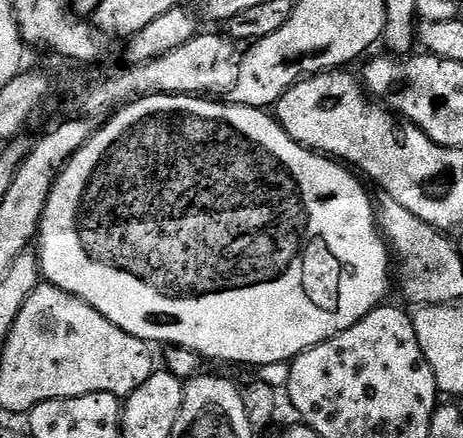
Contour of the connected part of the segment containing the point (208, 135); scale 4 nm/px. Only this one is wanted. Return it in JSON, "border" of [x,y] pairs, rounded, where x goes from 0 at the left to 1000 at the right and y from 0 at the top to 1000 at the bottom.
{"border":[[[330,212],[324,221],[296,221],[294,228],[279,231],[266,244],[253,247],[240,260],[244,267],[227,285],[218,283],[210,292],[201,313],[145,368],[136,386],[123,395],[119,413],[112,416],[112,434],[104,447],[104,461],[91,482],[82,548],[73,559],[76,575],[86,589],[86,628],[102,648],[114,651],[184,687],[194,701],[210,705],[229,728],[238,728],[238,737],[246,737],[263,756],[272,756],[309,779],[322,783],[348,779],[348,790],[406,797],[415,806],[432,808],[434,817],[441,820],[460,815],[467,824],[512,824],[518,833],[546,833],[546,838],[600,829],[603,824],[629,826],[631,817],[641,815],[648,806],[659,806],[670,792],[678,792],[698,779],[711,779],[721,765],[765,747],[765,737],[780,733],[797,710],[810,705],[814,696],[836,680],[829,676],[838,669],[838,642],[842,651],[842,571],[838,555],[823,534],[821,516],[812,511],[808,459],[795,452],[795,441],[786,434],[788,416],[754,379],[706,354],[693,354],[676,342],[659,340],[641,322],[624,317],[618,299],[585,256],[568,249],[542,249],[529,240],[512,240],[508,235],[473,240],[467,231],[473,228],[443,226],[432,217]]]}

